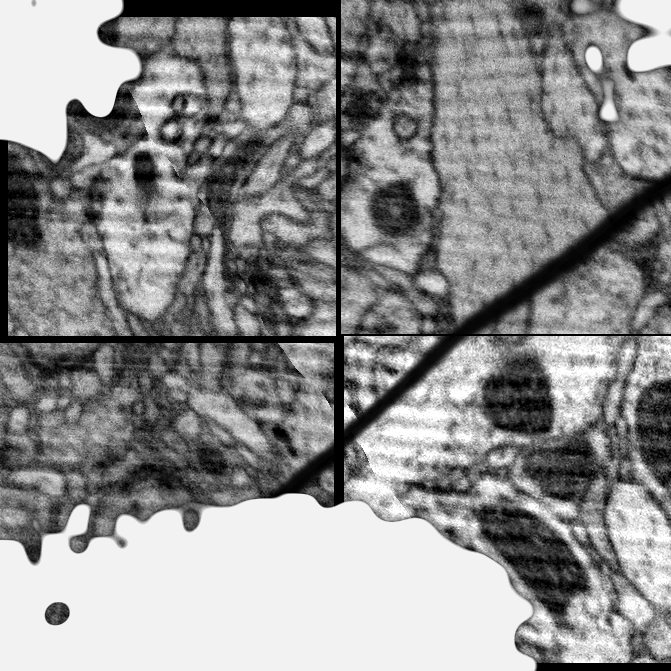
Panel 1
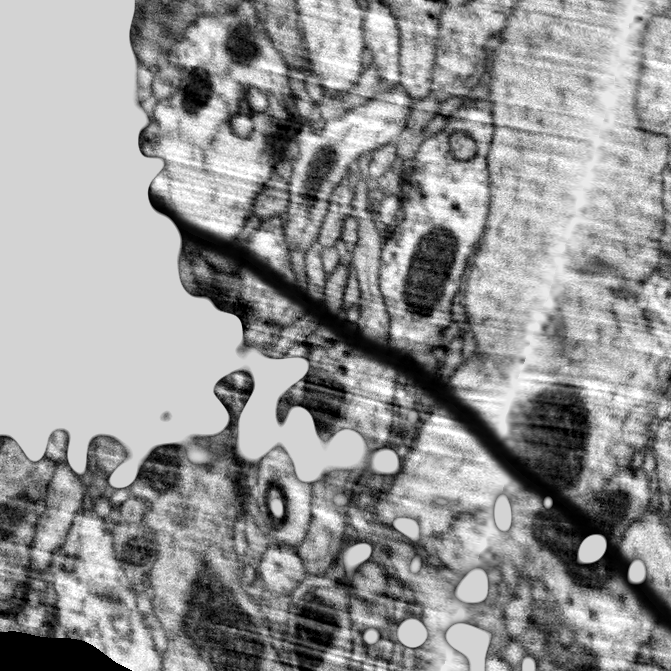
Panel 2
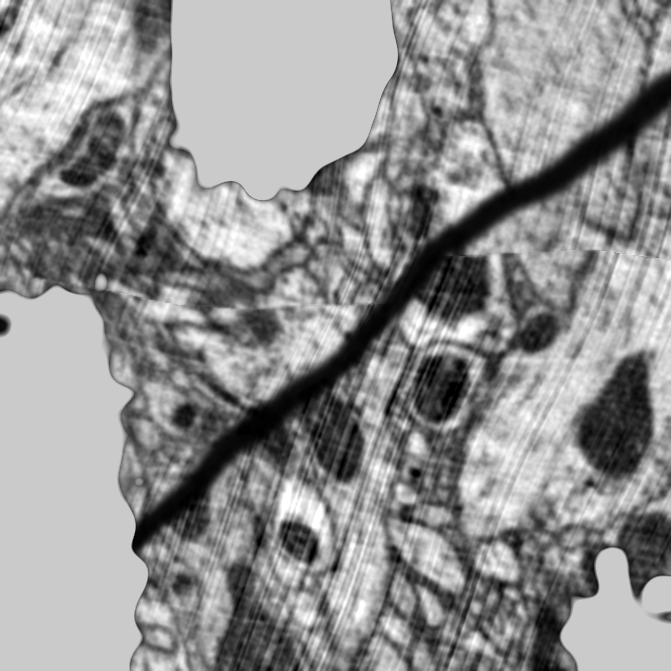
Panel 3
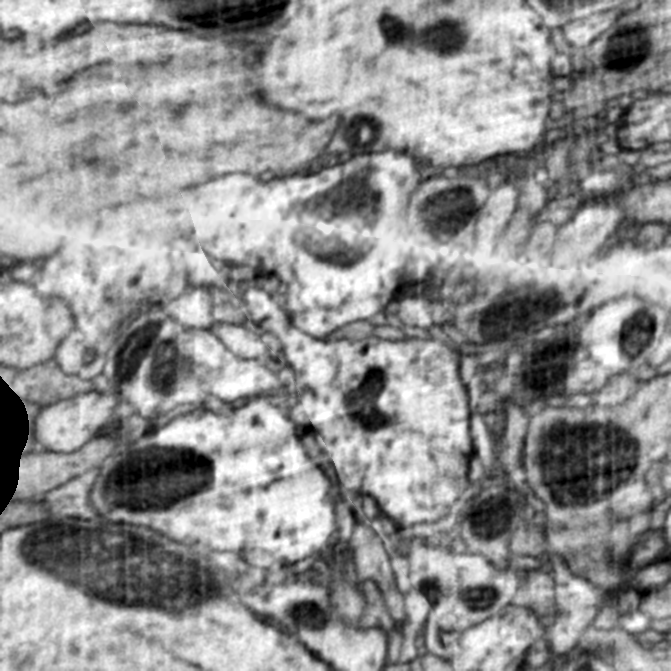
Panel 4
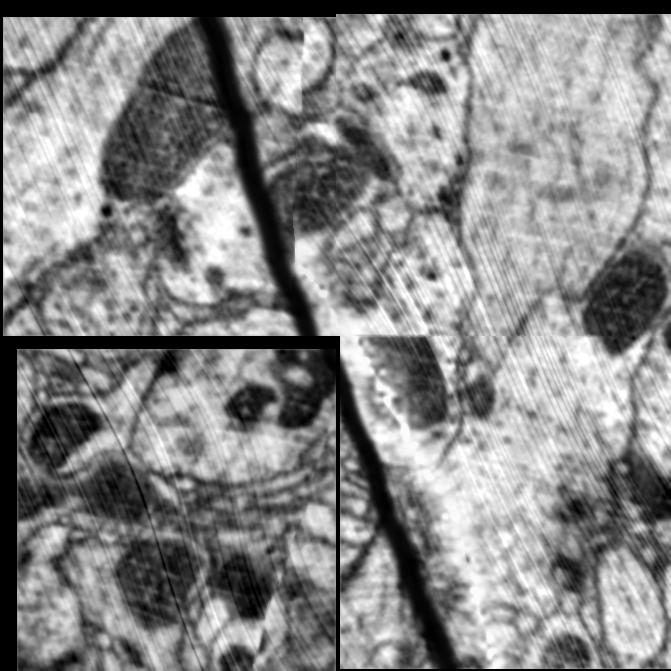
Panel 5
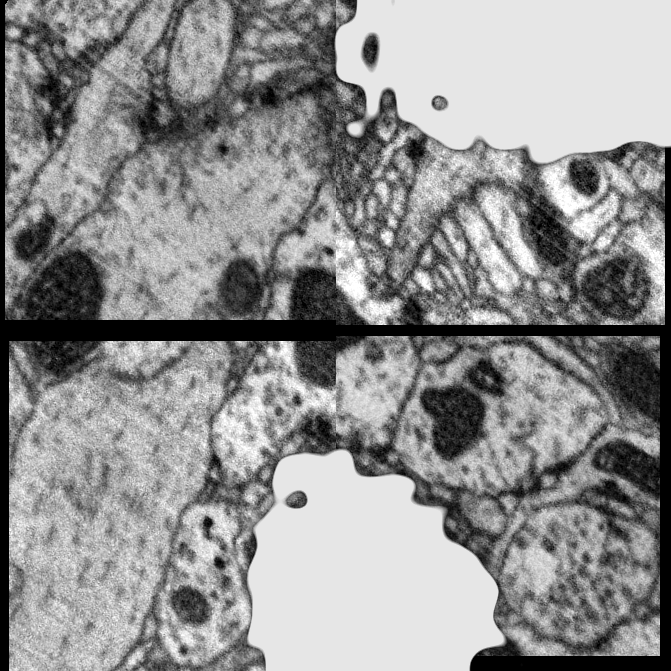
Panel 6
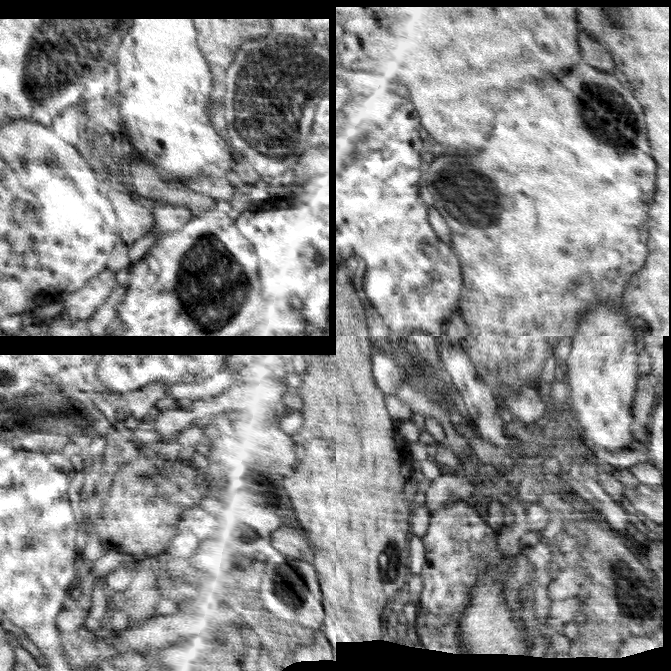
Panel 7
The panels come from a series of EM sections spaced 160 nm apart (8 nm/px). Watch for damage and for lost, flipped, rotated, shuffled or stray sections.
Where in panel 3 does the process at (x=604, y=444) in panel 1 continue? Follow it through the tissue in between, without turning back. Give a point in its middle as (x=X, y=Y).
(x=643, y=541)

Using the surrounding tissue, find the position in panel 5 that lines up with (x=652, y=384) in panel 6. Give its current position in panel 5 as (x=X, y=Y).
(x=101, y=502)

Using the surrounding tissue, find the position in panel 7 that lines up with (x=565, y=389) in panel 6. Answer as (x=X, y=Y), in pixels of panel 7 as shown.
(x=142, y=372)

